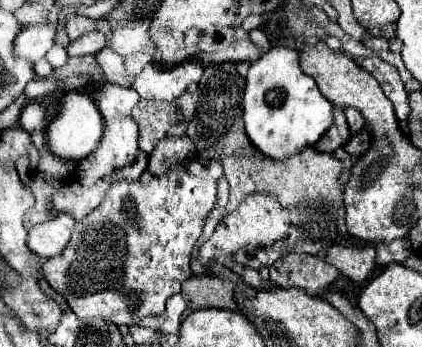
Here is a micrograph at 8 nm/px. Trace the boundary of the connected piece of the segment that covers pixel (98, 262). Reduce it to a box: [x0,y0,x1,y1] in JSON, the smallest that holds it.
[43,167,217,325]

